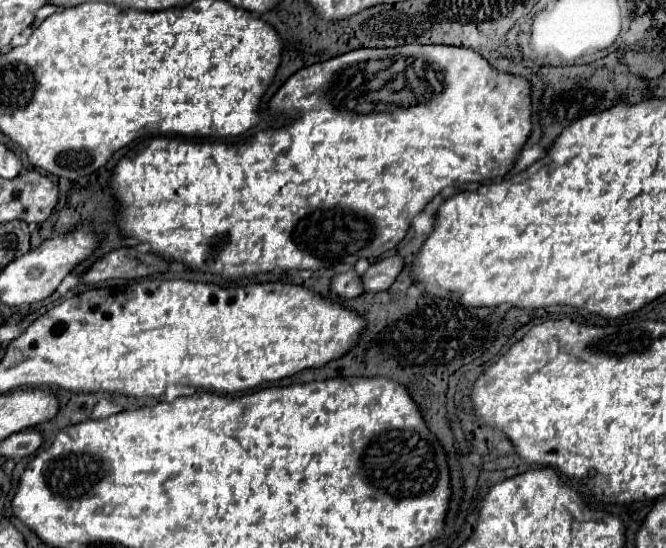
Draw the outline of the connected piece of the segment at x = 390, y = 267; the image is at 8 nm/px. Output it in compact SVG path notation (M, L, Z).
M395 254L383 260L377 260L375 264L369 266L369 270L363 274L363 286L365 292L379 292L379 290L387 290L399 276L399 272L403 270L403 256Z

